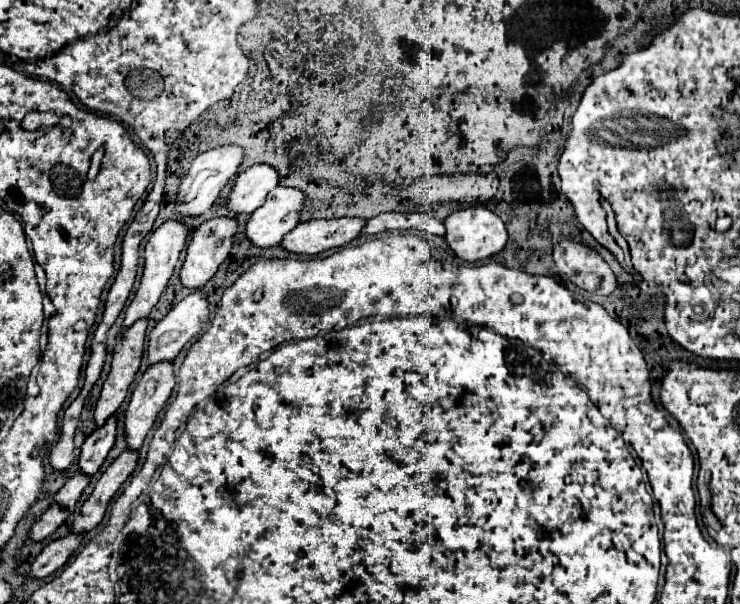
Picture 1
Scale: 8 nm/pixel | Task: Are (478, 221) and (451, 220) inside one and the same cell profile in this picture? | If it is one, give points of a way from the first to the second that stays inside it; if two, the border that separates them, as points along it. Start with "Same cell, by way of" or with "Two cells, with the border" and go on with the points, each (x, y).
Same cell, by way of (476, 223)

